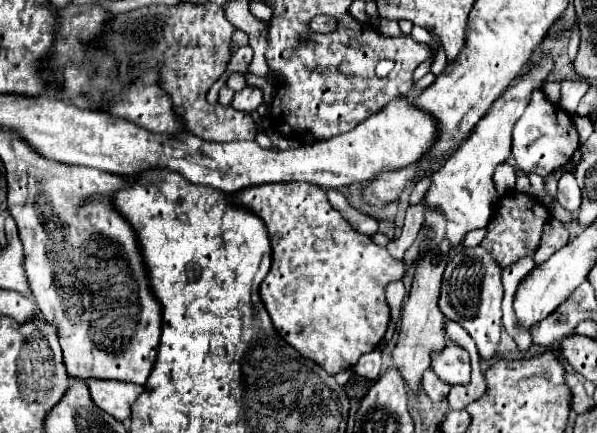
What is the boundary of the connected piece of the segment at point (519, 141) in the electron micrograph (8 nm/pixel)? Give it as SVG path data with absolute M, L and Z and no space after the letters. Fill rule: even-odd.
M542 90L532 94L532 100L524 112L524 116L518 120L514 126L514 136L512 136L512 154L516 160L516 166L530 174L536 172L540 176L546 176L564 164L570 162L572 154L578 148L578 132L572 122L572 116L562 110L560 106L552 104Z

